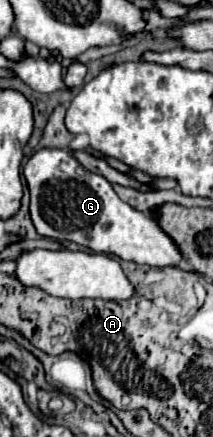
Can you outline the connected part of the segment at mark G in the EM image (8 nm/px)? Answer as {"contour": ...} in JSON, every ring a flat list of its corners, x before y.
{"contour":[[40,149,24,165,30,189,30,215,40,235,56,241,72,241,96,253,114,253,120,259,150,267,180,267,184,257,174,241,154,219,132,209,96,173,88,173,64,149]]}

